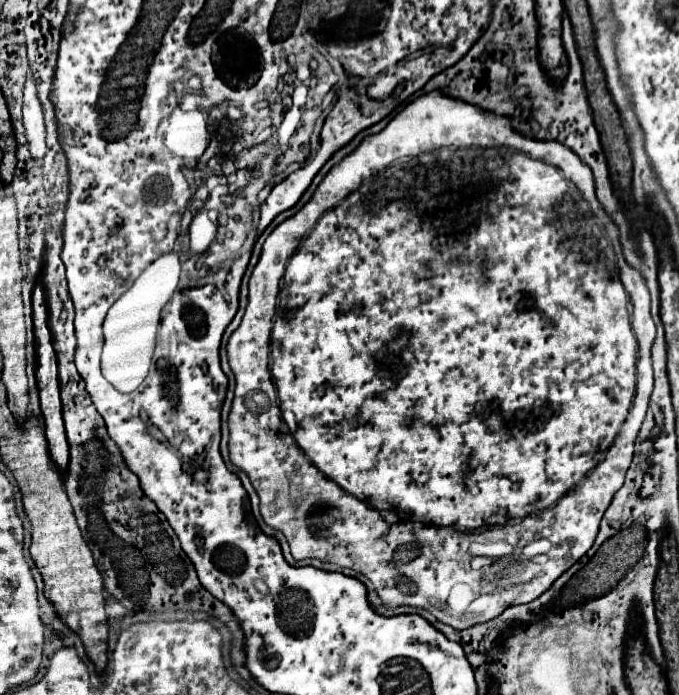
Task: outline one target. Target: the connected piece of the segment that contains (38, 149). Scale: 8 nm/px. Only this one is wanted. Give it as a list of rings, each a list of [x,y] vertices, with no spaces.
[[[27,77],[25,83],[25,99],[23,99],[23,127],[27,137],[27,147],[31,157],[43,165],[45,157],[45,123],[43,123],[43,109],[37,101],[37,85],[33,77]]]

